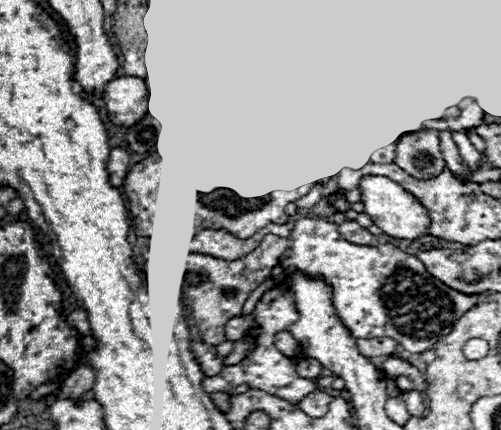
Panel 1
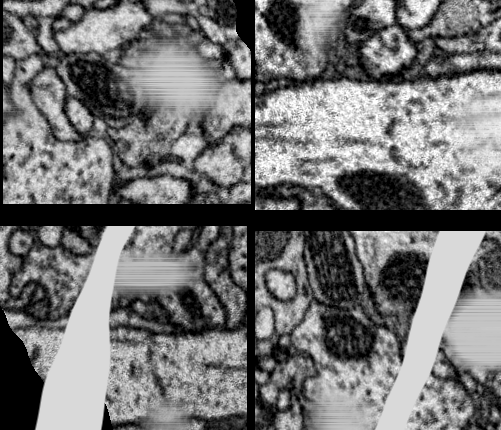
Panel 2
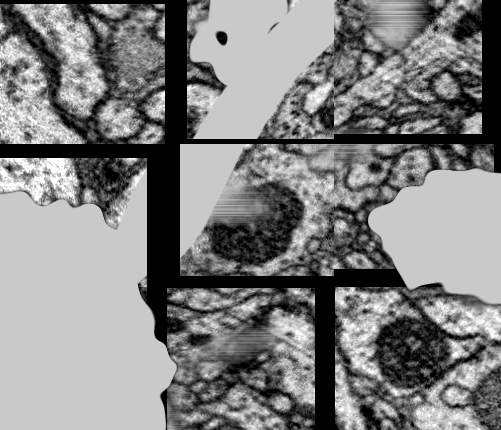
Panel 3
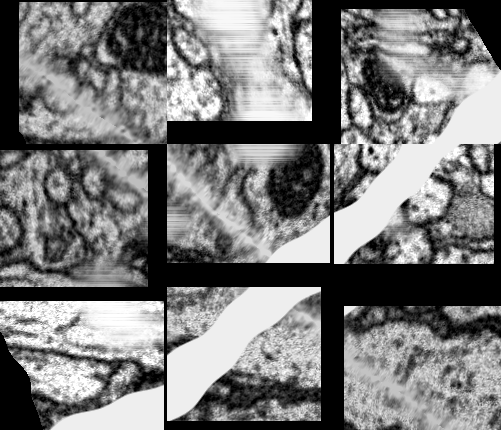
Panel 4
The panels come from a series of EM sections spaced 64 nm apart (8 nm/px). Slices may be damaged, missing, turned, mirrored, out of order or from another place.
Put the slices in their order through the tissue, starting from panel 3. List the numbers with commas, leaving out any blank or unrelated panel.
3, 1, 4, 2

